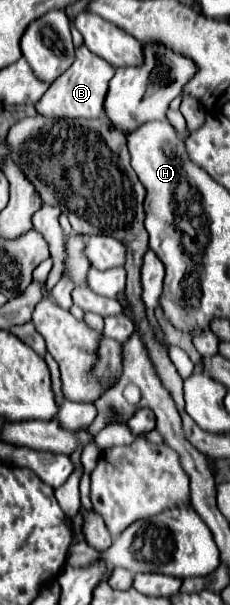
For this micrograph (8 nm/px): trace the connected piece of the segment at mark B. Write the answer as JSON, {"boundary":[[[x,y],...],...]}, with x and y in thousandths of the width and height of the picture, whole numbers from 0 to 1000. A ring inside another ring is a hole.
{"boundary":[[[352,74],[326,88],[317,107],[248,127],[248,134],[222,137],[204,154],[178,160],[178,167],[152,170],[152,180],[187,193],[361,193],[361,197],[422,197],[448,187],[457,174],[457,154],[474,150],[474,134],[500,124],[500,111],[396,88],[370,74]]]}

